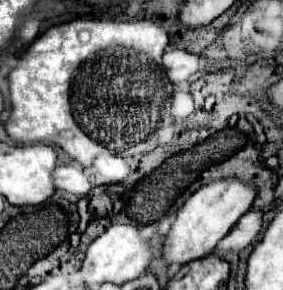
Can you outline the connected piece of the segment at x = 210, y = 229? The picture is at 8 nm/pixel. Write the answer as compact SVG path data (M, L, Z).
M228 177L208 183L200 187L194 195L190 195L184 201L184 205L176 211L176 221L172 223L168 235L164 237L162 257L168 263L168 267L174 271L190 261L212 255L218 241L222 241L226 233L232 229L232 225L252 207L254 197L256 197L256 187L246 181L240 181L238 177Z

